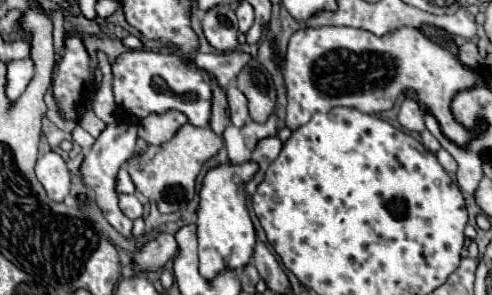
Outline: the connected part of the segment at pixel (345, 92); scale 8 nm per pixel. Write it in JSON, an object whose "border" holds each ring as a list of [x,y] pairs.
{"border":[[[339,26],[297,30],[287,46],[283,80],[287,88],[285,124],[291,130],[303,126],[311,112],[329,112],[335,106],[377,114],[393,108],[401,92],[413,90],[437,118],[445,138],[461,148],[471,140],[471,132],[453,118],[451,100],[457,92],[475,86],[475,74],[449,50],[433,44],[415,28],[399,28],[383,38],[365,30]]]}

